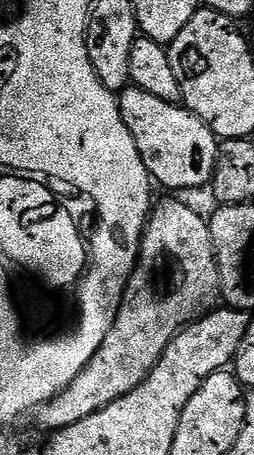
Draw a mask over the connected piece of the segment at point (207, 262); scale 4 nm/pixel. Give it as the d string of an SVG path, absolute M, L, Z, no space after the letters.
M167 198L171 199L163 199L160 203L158 200L154 204L141 244L141 259L144 264L146 262L163 263L167 259L167 284L164 285L163 291L157 292L156 295L143 295L141 288L135 287L135 285L128 286L123 295L119 315L116 317L112 331L105 337L101 349L97 349L97 353L89 360L82 373L60 395L55 396L50 403L44 403L36 410L35 417L37 417L38 425L51 431L50 433L58 433L67 427L77 425L77 421L113 405L113 401L117 401L121 397L133 393L153 373L166 353L167 347L175 340L175 336L179 334L184 324L192 324L204 313L210 313L220 306L221 273L215 256L210 222L206 218L202 219L189 204L182 203L179 200L182 198Z

